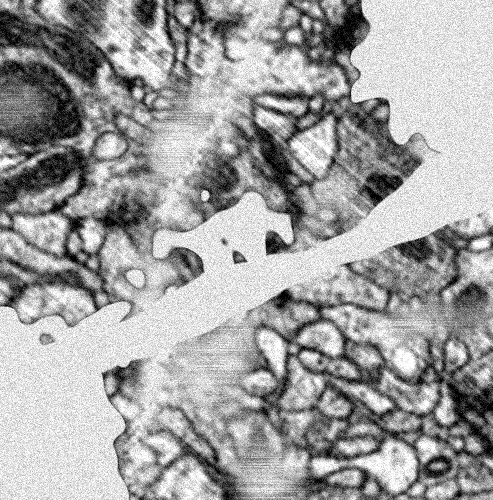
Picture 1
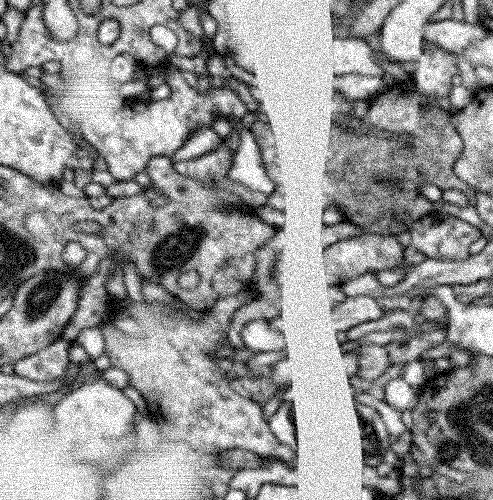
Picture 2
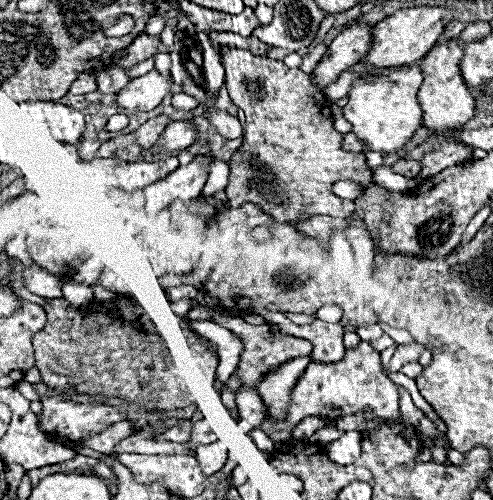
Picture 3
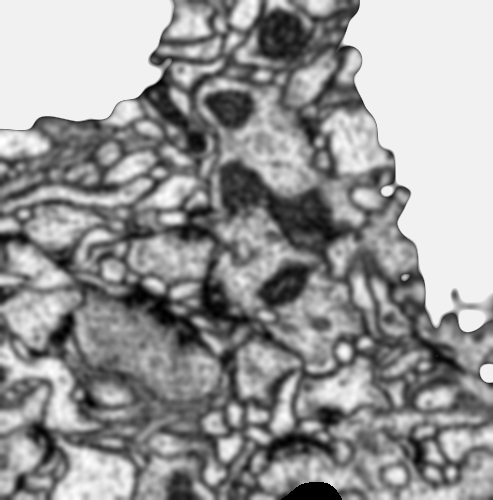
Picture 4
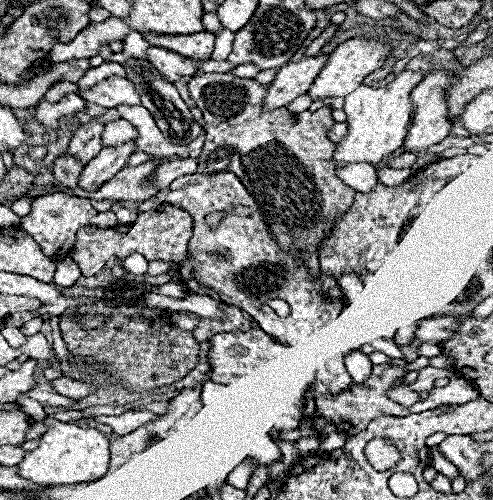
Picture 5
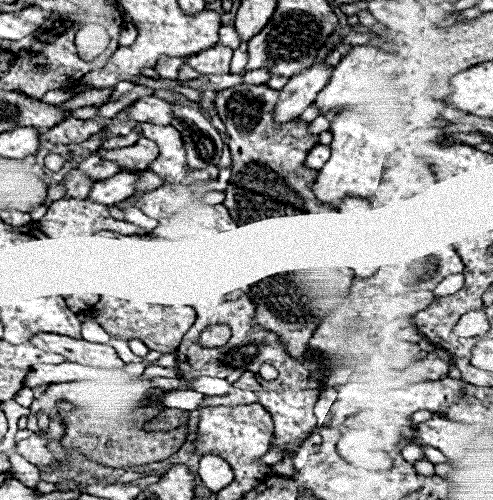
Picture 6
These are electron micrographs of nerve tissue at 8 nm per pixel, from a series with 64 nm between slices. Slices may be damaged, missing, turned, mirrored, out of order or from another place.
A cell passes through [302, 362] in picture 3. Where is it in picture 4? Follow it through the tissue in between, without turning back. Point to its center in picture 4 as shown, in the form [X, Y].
[283, 425]

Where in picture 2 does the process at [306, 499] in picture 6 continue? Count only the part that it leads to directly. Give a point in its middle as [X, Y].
[107, 31]

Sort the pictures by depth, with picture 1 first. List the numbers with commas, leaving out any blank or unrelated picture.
1, 2, 3, 4, 5, 6

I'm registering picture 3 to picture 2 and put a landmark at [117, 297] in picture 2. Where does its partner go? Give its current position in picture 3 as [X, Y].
[353, 217]

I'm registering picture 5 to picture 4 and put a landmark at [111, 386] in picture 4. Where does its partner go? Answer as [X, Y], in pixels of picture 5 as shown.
[91, 362]

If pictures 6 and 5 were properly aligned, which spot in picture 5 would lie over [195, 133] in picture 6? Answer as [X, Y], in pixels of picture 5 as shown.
[171, 116]

